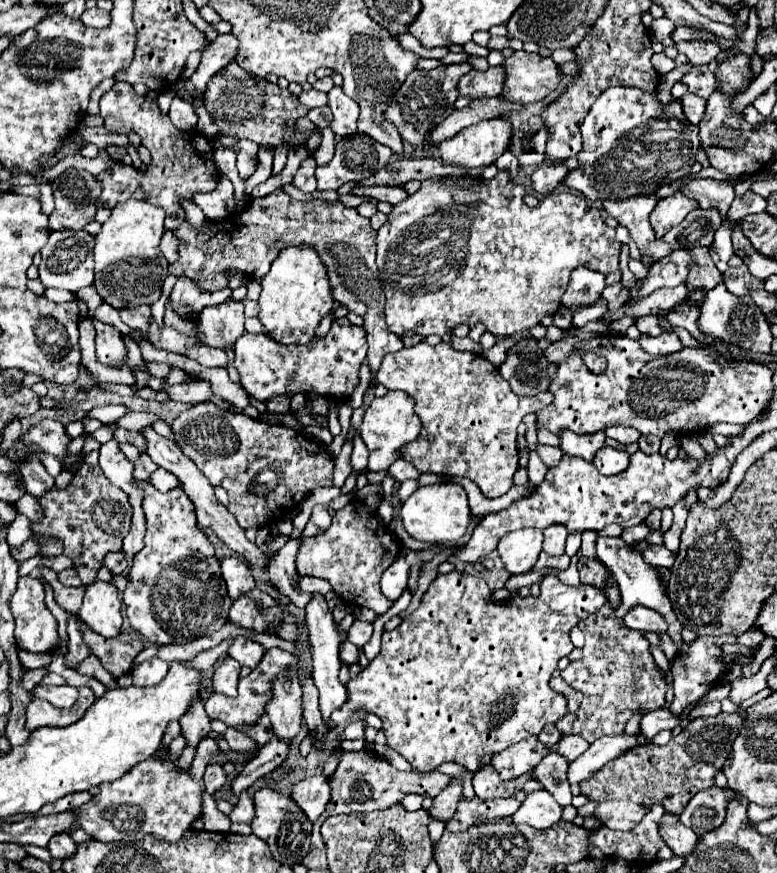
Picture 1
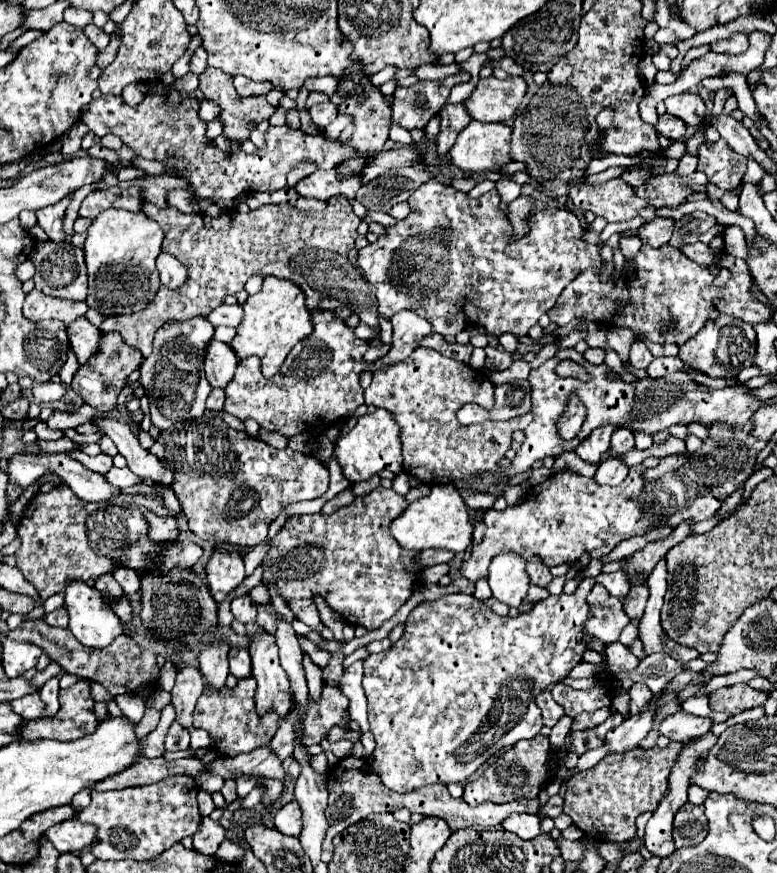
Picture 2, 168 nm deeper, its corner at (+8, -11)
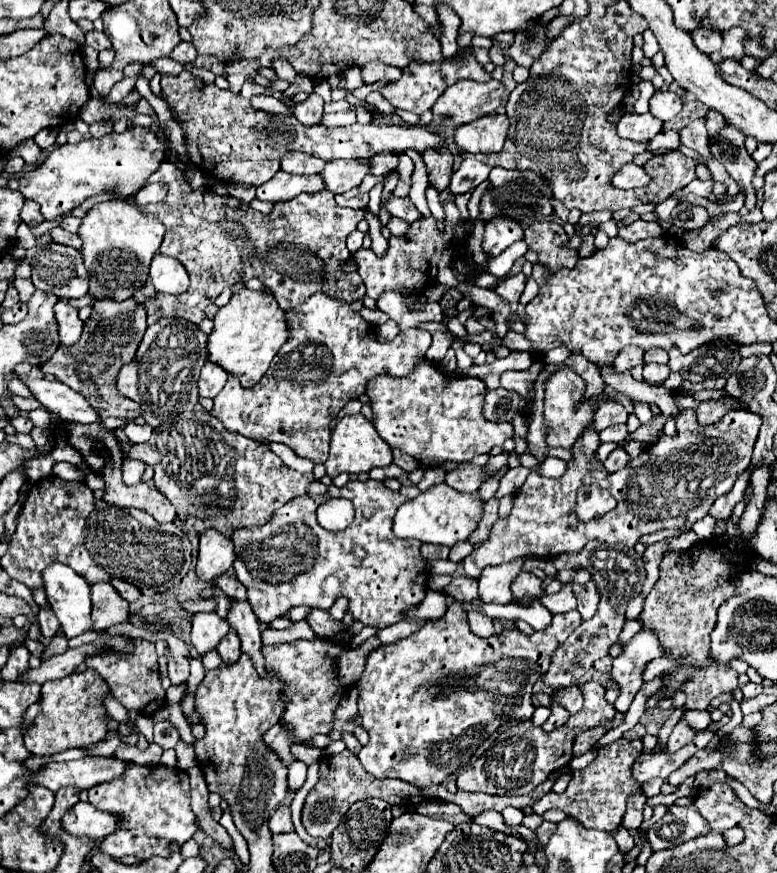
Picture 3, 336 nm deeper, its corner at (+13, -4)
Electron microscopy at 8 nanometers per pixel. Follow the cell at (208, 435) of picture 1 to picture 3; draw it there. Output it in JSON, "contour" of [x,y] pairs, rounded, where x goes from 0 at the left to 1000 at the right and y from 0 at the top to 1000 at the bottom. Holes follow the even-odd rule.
{"contour":[[[239,471],[224,480],[203,487],[198,491],[193,505],[170,510],[170,514],[162,519],[162,523],[180,526],[198,535],[201,558],[227,581],[227,590],[234,597],[234,601],[242,608],[255,611],[255,613],[260,608],[275,606],[275,608],[286,608],[286,613],[296,615],[306,604],[340,601],[355,583],[360,583],[363,578],[368,578],[373,572],[378,572],[384,567],[394,567],[396,556],[404,551],[404,542],[391,544],[391,542],[376,540],[345,512],[340,512],[314,498],[291,494],[286,482],[265,471],[260,471],[260,473]]]}

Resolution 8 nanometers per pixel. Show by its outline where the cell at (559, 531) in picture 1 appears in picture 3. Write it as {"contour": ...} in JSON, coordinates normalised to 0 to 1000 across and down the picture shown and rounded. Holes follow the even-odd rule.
{"contour":[[[669,654],[669,659],[659,668],[662,688],[674,684],[695,684],[698,682],[698,663],[692,663],[687,656]]]}

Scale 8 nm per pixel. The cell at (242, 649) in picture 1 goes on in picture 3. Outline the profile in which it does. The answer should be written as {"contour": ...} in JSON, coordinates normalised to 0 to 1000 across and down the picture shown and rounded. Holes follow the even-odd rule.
{"contour":[[[296,721],[296,723],[288,727],[288,732],[286,732],[283,739],[281,739],[281,748],[283,748],[283,753],[286,753],[288,759],[304,759],[304,757],[309,755],[311,746],[309,746],[309,732],[306,732],[304,723]]]}

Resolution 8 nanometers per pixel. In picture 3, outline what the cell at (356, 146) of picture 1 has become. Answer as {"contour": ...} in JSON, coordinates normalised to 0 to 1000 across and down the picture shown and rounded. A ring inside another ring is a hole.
{"contour":[[[358,196],[347,207],[335,212],[329,216],[329,226],[335,230],[371,230],[378,228],[386,221],[404,221],[414,219],[420,210],[414,210],[414,200],[373,200],[366,196]]]}

